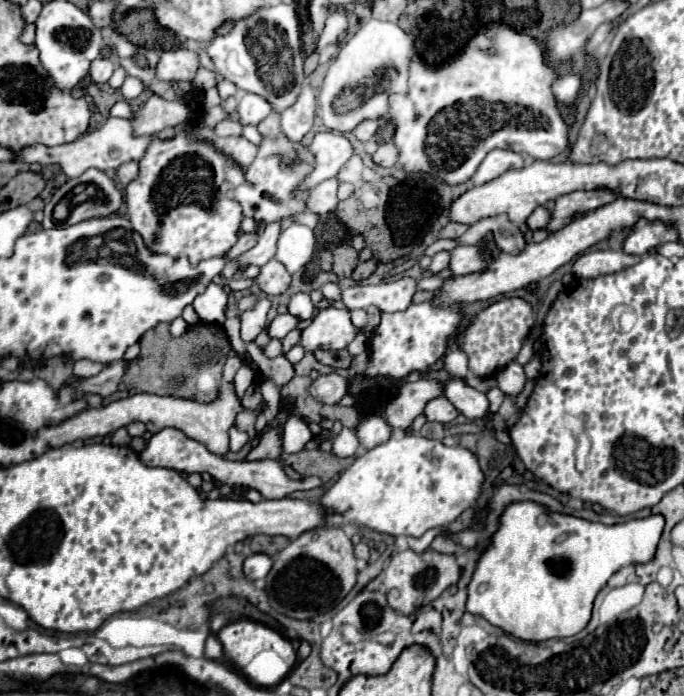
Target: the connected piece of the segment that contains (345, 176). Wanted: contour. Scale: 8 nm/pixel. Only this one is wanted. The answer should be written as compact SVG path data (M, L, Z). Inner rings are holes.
M353 157L337 175L339 181L351 181L351 183L357 183L359 181L359 171L361 171L361 165L359 165L359 157Z

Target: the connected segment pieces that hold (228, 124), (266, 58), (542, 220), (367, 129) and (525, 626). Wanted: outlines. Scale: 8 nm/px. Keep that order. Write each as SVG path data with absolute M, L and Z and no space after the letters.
M223 119L215 127L215 133L219 137L241 137L243 135L243 125L239 121L233 121L233 119Z
M279 3L263 7L251 13L251 17L235 21L235 29L231 29L231 33L213 37L207 43L207 55L221 77L229 79L243 91L261 95L277 111L293 105L301 93L305 75L301 57L301 25L295 5Z
M537 207L537 209L531 213L531 217L527 219L527 225L529 225L531 231L535 231L535 229L539 229L539 227L545 227L547 221L549 221L549 211L547 211L545 207Z
M367 119L367 121L359 123L359 125L353 129L353 135L355 135L359 141L369 141L369 139L375 135L377 127L379 127L379 125L377 125L377 121Z
M537 501L509 503L499 515L499 529L489 539L483 555L479 555L475 573L467 587L467 611L483 615L491 625L523 639L545 641L555 637L573 637L587 627L597 593L607 585L613 573L621 567L647 563L655 557L659 537L663 533L665 517L651 515L645 519L631 519L617 525L603 525L585 521L575 515L549 511Z

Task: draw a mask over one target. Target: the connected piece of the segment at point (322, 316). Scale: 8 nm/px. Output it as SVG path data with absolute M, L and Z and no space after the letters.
M327 307L321 309L307 327L301 329L299 343L305 351L345 349L357 337L357 327L351 321L351 311Z

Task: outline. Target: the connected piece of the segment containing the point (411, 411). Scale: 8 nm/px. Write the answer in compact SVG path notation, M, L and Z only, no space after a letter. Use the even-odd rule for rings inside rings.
M419 379L415 383L403 383L395 397L383 407L383 417L393 431L405 431L411 427L413 419L423 413L429 399L441 395L441 383Z

